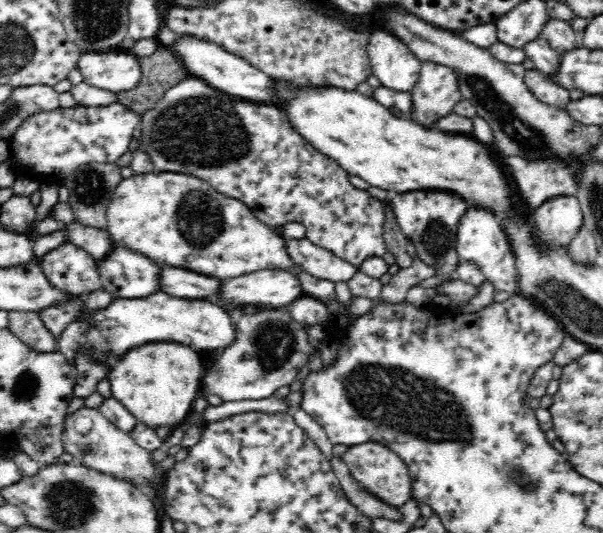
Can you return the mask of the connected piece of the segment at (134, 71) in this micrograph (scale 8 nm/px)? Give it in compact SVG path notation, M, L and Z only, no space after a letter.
M116 48L104 52L84 52L77 61L83 81L112 93L130 91L142 79L138 57Z

